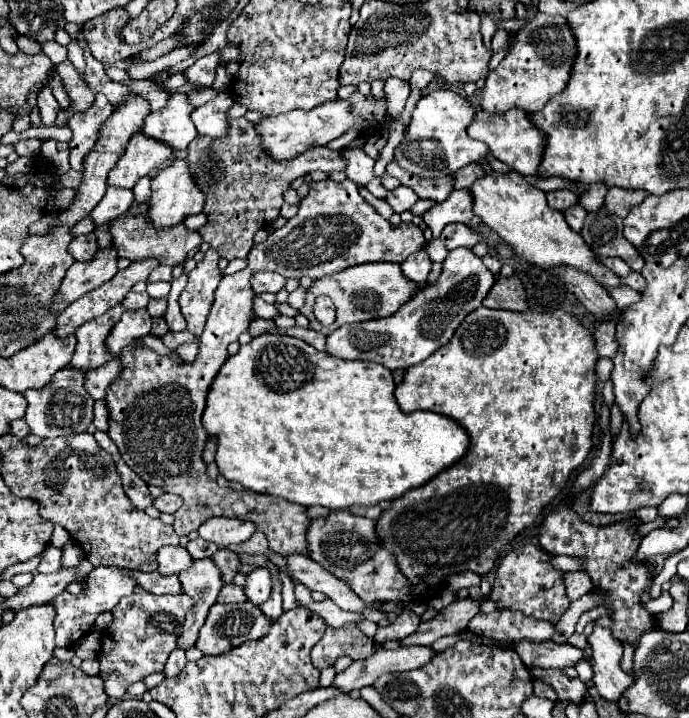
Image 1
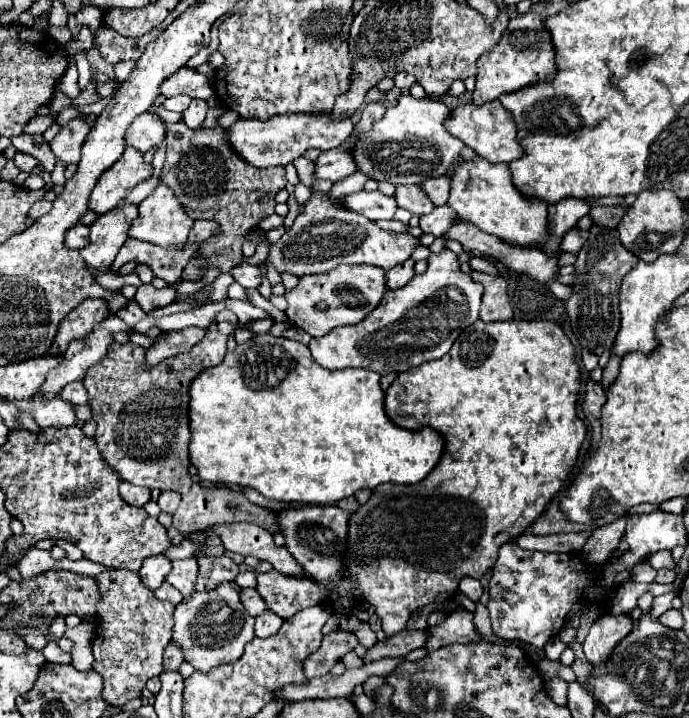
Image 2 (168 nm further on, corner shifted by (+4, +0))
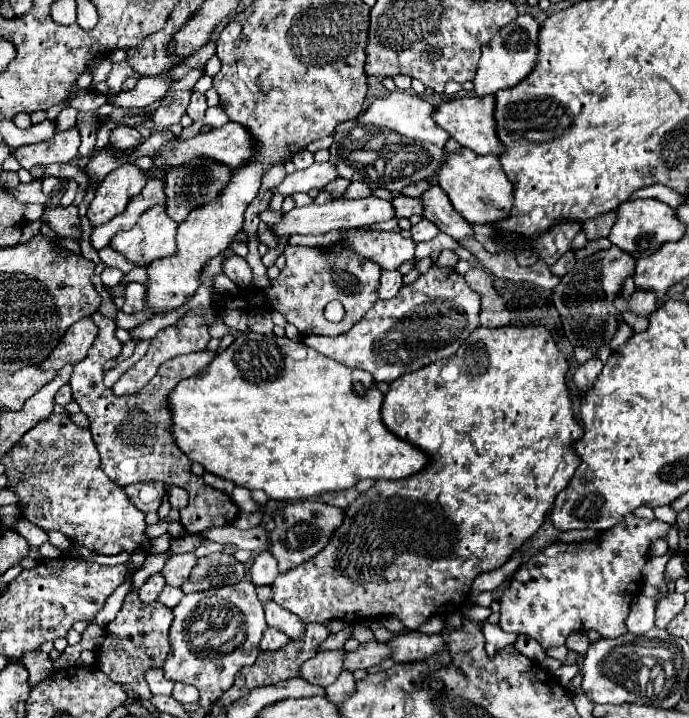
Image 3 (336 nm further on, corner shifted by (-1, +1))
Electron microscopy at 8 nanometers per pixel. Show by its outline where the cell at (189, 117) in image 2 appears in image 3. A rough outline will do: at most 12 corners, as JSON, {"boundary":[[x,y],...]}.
{"boundary":[[192,93],[186,113],[192,121],[202,121],[206,113],[206,97]]}

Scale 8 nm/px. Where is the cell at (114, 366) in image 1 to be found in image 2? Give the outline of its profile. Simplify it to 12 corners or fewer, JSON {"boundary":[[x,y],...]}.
{"boundary":[[71,382],[61,390],[61,398],[71,404],[87,404],[83,382]]}

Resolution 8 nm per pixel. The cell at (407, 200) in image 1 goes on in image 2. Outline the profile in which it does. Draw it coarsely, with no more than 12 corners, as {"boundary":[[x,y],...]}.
{"boundary":[[355,192],[339,204],[371,222],[391,220],[397,212],[393,196]]}

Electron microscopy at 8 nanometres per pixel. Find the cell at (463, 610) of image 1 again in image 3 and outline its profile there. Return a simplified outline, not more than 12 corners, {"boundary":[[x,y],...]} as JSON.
{"boundary":[[362,643],[344,659],[344,669],[370,669],[392,655],[388,643]]}

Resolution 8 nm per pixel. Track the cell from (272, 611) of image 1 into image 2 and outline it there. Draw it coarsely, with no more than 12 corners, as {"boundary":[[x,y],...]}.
{"boundary":[[267,610],[257,616],[255,636],[269,638],[279,632],[283,620]]}

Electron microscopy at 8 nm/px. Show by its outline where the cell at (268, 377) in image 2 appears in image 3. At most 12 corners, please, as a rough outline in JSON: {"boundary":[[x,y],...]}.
{"boundary":[[248,331],[170,395],[190,461],[276,501],[404,479],[366,371]]}

